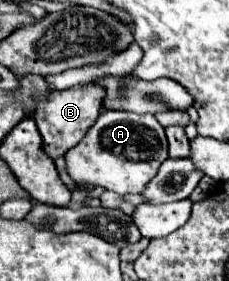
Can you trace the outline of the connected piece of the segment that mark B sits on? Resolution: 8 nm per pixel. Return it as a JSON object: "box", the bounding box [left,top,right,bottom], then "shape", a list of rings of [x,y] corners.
{"box":[33,84,105,160],"shape":[[[87,84],[87,86],[71,86],[63,92],[55,92],[49,96],[47,102],[37,106],[37,112],[33,120],[37,122],[37,128],[43,136],[43,148],[51,160],[57,160],[65,156],[69,148],[79,144],[79,140],[85,136],[85,132],[95,124],[95,118],[101,110],[101,100],[105,96],[105,90],[99,88],[97,84]]]}

